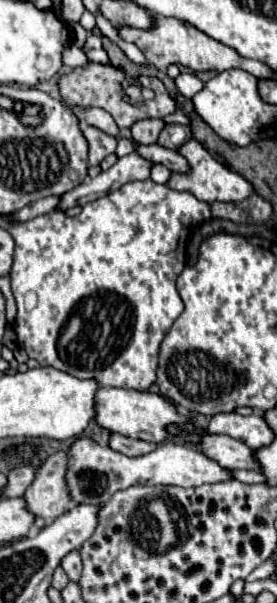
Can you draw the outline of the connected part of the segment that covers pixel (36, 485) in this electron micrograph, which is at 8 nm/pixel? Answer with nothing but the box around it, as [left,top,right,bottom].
[24,451,74,523]

